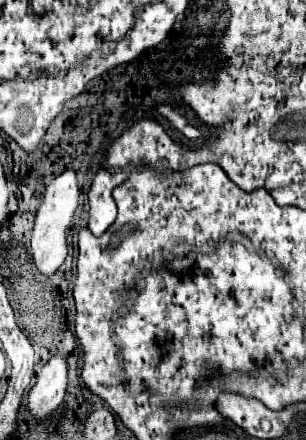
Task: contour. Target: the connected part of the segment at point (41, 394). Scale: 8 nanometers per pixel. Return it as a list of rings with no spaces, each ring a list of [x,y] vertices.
[[[64,356],[50,358],[42,372],[38,374],[36,384],[32,386],[26,406],[34,420],[44,422],[50,418],[56,408],[60,406],[64,394],[66,394],[66,382],[68,382],[68,364]]]

